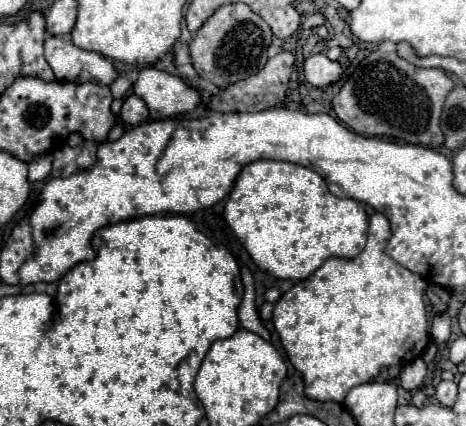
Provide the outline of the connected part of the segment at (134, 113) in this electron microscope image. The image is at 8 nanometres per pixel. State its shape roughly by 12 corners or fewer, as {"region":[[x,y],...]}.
{"region":[[134,93],[124,99],[120,117],[128,125],[148,121],[148,107]]}

